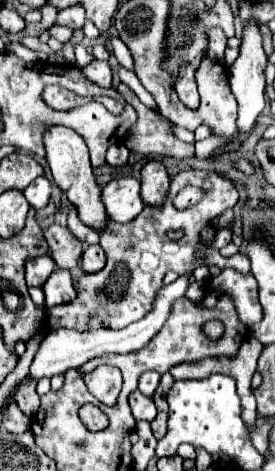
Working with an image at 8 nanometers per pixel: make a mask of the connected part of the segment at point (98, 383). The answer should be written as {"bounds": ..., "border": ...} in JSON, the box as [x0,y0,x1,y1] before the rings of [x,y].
{"bounds":[82,365,122,405],"border":[[[106,365],[102,369],[96,369],[88,375],[82,375],[88,391],[104,405],[114,405],[118,399],[118,393],[122,389],[122,375],[118,367]]]}

